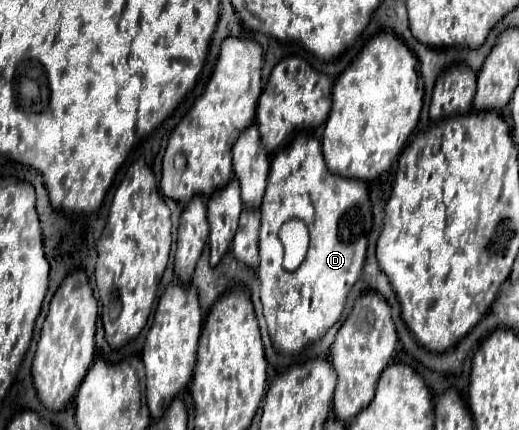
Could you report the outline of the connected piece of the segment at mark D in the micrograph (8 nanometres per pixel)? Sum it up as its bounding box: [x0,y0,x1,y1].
[259,133,371,355]

